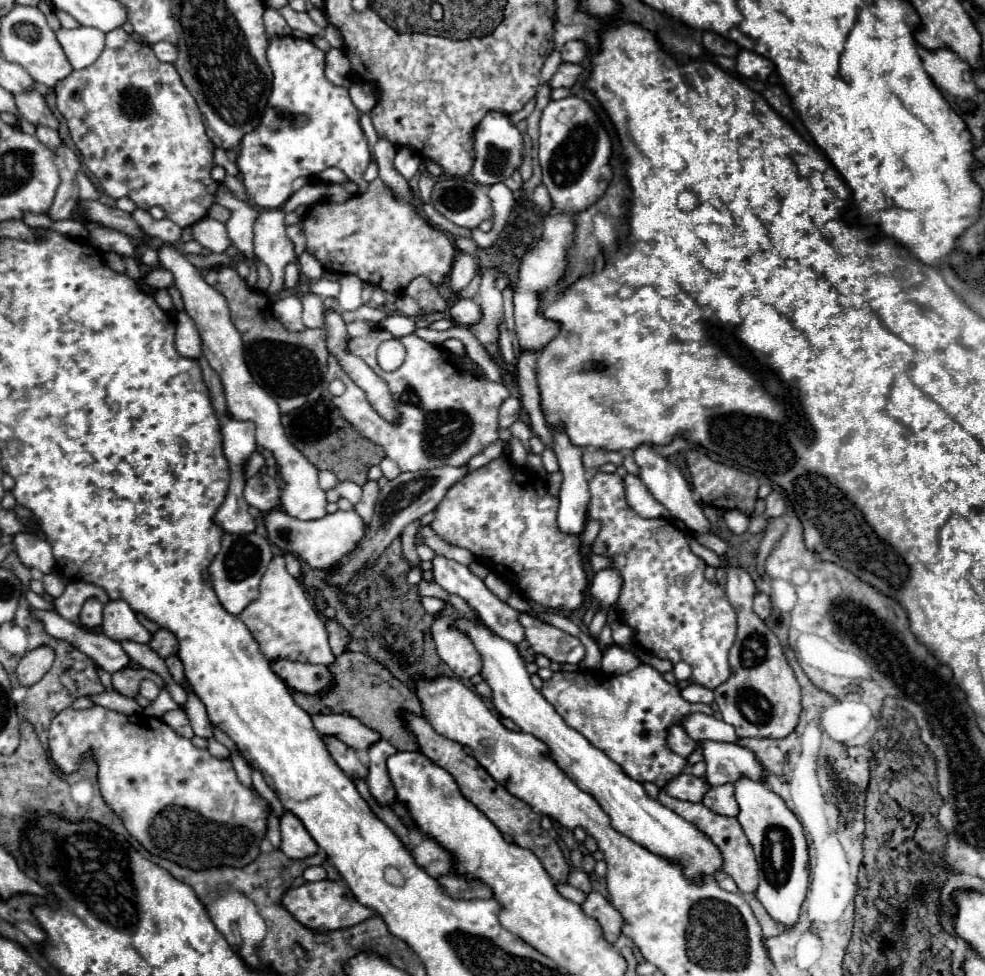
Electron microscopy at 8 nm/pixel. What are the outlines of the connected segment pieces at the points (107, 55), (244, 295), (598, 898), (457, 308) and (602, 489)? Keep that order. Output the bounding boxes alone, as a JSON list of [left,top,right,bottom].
[[55,28,217,228],[205,264,327,412],[581,892,623,942],[449,298,481,326],[587,470,737,690]]

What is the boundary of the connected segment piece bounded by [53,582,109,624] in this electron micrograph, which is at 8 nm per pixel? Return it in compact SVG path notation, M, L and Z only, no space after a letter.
M69 582L67 588L65 588L65 592L63 592L59 598L53 600L53 606L55 606L55 610L57 610L63 618L79 624L81 604L83 604L85 600L89 600L89 598L99 598L103 604L109 602L109 596L105 594L105 590L99 588L99 586L95 586L95 584Z

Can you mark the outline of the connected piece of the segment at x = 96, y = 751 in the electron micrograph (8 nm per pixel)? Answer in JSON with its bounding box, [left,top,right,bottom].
[49,706,271,870]

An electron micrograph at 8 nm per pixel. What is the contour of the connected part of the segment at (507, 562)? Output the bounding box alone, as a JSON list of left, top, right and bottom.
[431,456,587,610]

